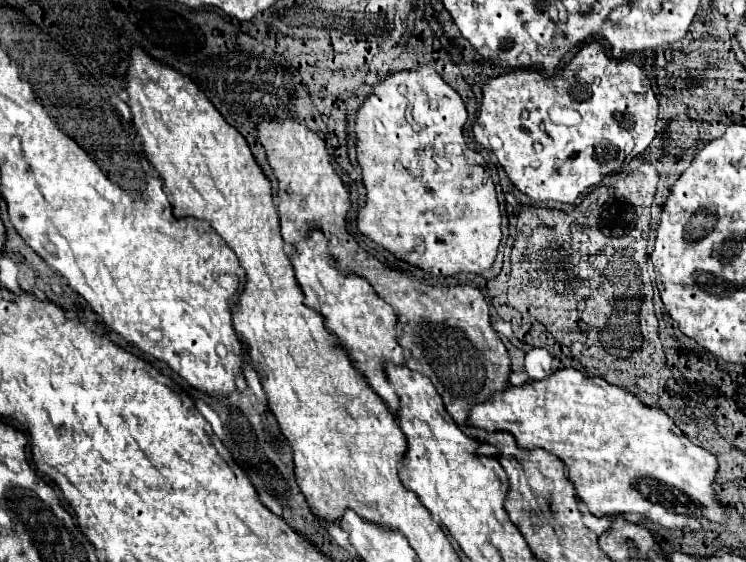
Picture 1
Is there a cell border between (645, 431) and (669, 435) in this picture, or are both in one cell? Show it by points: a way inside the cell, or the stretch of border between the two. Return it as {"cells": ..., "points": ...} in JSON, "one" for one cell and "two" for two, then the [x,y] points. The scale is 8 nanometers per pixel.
{"cells":"one","points":[[657,437]]}

